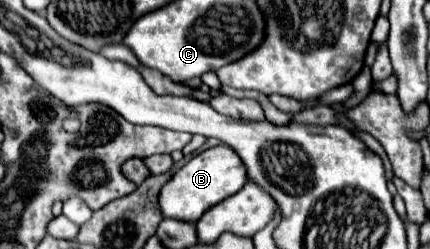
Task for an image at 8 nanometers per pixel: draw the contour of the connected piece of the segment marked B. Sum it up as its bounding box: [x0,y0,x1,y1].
[159,144,247,224]

